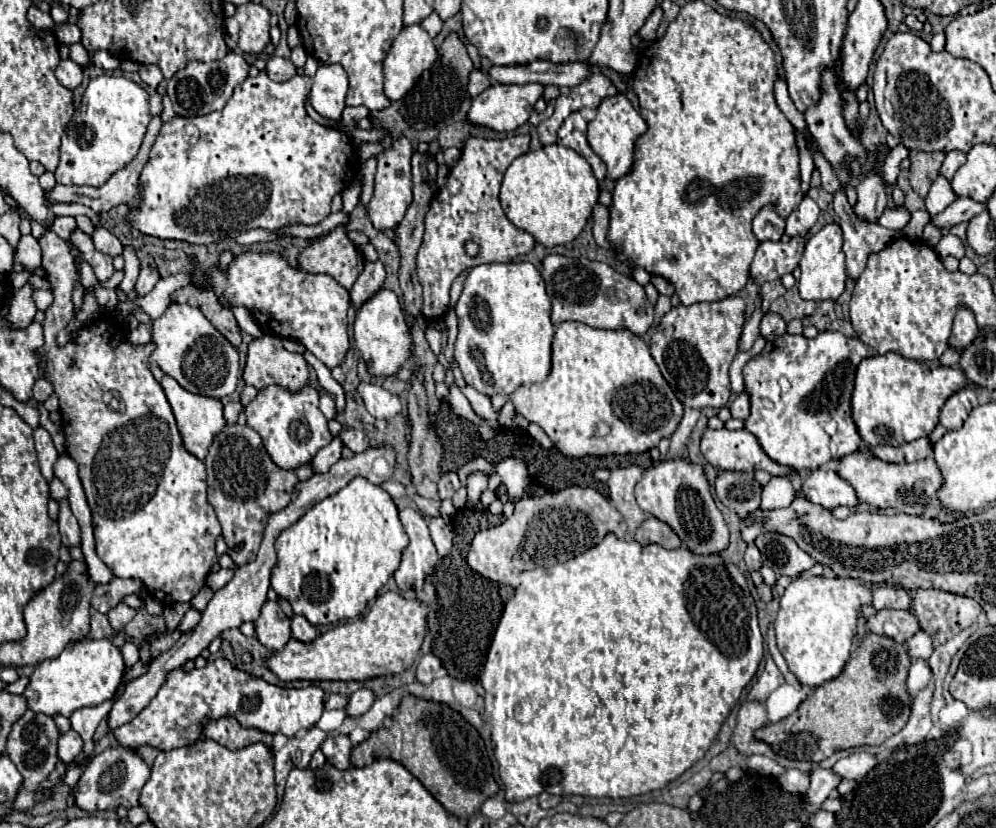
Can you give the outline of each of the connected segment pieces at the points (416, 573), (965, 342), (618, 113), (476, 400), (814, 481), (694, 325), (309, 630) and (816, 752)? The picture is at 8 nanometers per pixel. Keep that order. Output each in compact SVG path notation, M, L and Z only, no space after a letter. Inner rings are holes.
M402 509L400 521L410 537L410 545L402 555L402 563L394 573L394 579L400 591L408 591L408 589L418 591L438 567L440 555L436 553L436 547L430 539L428 523L422 517L422 513L414 509Z
M960 307L956 313L956 319L954 319L954 327L952 327L948 345L952 349L964 351L976 337L978 337L978 325L974 321L974 313L966 307Z
M618 93L614 97L604 97L604 101L596 109L596 117L588 123L586 137L592 151L606 163L606 177L616 181L626 173L630 173L634 163L634 141L646 131L646 127L648 127L646 121L632 107L632 103L624 93Z
M470 385L460 387L460 391L462 391L462 393L468 397L470 405L474 407L474 411L476 411L476 413L480 413L480 415L482 415L482 419L488 419L488 421L498 419L498 411L494 411L494 409L492 409L490 399L488 399L486 395L478 393L478 391L476 391L476 389L472 389Z
M822 467L818 471L808 473L802 489L806 499L826 509L834 509L840 505L856 507L860 503L852 485L848 485L848 481L844 481L836 469Z
M726 297L714 303L696 303L670 309L650 341L650 351L664 379L672 385L684 407L724 407L730 397L728 367L738 353L738 339L744 325L744 301Z
M294 615L294 617L292 617L292 637L294 637L296 641L310 643L310 641L316 639L316 635L318 635L316 627L310 625L304 617L300 617L300 615Z
M870 633L854 651L840 677L816 687L800 707L782 721L766 723L756 731L756 739L772 745L782 757L798 761L824 761L832 753L862 745L882 745L888 737L898 733L908 717L912 699L906 691L906 677L910 657L906 647Z

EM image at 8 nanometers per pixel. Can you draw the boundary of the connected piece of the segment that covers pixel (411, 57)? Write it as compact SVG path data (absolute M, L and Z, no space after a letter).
M420 25L404 27L400 31L400 35L394 39L388 57L384 59L384 93L386 93L386 97L390 101L402 99L412 89L416 79L422 75L422 71L430 69L436 59L438 59L438 53L432 43L432 37Z

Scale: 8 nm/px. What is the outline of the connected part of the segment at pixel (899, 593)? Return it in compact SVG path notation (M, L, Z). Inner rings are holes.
M878 587L874 591L874 609L910 609L912 595L904 589L890 589L890 587Z

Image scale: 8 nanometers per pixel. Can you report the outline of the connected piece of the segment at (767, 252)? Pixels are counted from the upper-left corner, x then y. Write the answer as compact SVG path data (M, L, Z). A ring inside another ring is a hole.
M792 237L788 243L764 241L756 249L754 261L750 265L750 277L762 285L766 281L780 279L784 273L792 273L802 257L802 237Z

